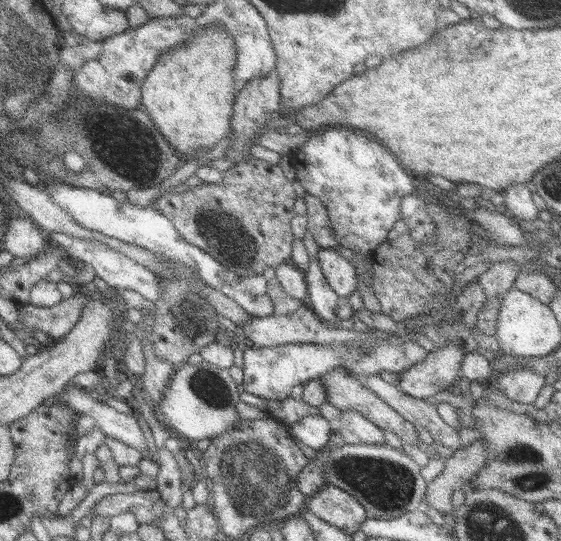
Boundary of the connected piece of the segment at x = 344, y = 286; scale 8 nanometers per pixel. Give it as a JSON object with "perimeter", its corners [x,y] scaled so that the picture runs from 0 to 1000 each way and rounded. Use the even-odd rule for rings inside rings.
{"perimeter":[[[569,458],[563,479],[585,529],[610,551],[620,551],[635,540],[638,505],[635,494],[597,460]]]}

